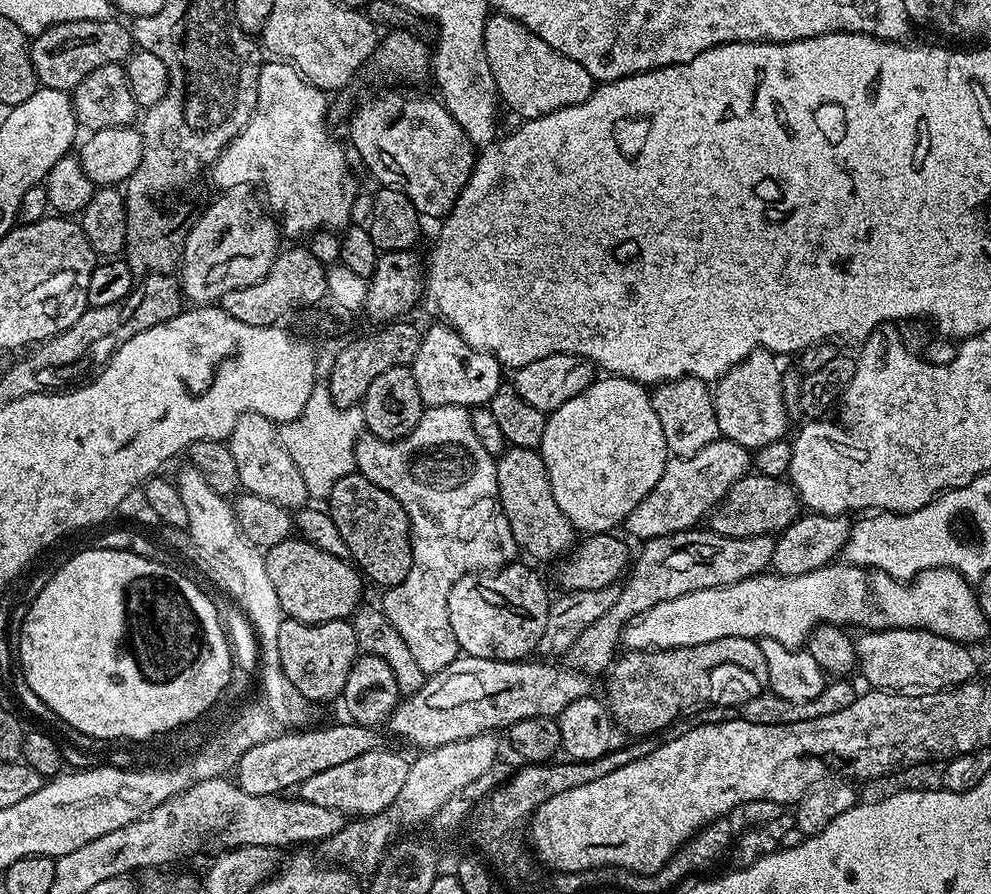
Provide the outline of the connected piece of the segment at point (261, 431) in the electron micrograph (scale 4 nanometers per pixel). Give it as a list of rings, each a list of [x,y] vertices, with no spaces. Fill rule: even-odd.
[[[253,412],[242,414],[226,443],[230,454],[234,454],[240,487],[245,493],[269,499],[289,510],[299,510],[309,503],[306,482],[298,466],[294,466],[294,458],[290,458],[290,454],[284,449],[277,425],[270,418]]]

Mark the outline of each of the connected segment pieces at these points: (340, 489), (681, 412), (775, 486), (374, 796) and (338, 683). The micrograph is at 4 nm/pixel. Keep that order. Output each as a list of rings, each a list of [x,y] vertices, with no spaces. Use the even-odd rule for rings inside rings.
[[[355,470],[348,472],[334,482],[334,490],[330,490],[326,498],[326,511],[330,518],[334,518],[334,526],[338,526],[338,534],[342,534],[342,542],[346,542],[355,567],[369,581],[372,579],[381,584],[381,589],[387,590],[403,582],[406,574],[410,574],[412,534],[408,515],[402,502],[386,494],[382,486],[374,486],[370,478]]]
[[[683,376],[680,380],[667,380],[651,389],[654,414],[662,422],[662,434],[672,456],[693,456],[720,436],[718,418],[714,414],[714,392],[705,381],[693,376]]]
[[[744,476],[730,490],[721,503],[710,513],[711,531],[720,536],[772,536],[791,526],[798,516],[796,489],[787,479],[779,476]]]
[[[388,751],[367,752],[353,758],[351,762],[342,762],[342,766],[322,770],[322,774],[314,774],[314,778],[306,778],[306,782],[298,785],[299,799],[345,814],[353,812],[352,816],[356,818],[384,811],[398,798],[398,792],[406,781],[409,768],[407,759],[403,760],[398,753]]]
[[[284,619],[278,629],[278,654],[282,670],[305,696],[313,702],[332,700],[341,695],[358,655],[354,630],[348,620],[331,620],[321,624],[307,624]]]

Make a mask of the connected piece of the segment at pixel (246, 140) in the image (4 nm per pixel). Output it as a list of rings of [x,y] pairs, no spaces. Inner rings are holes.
[[[277,59],[271,63],[261,63],[258,102],[254,114],[212,165],[212,180],[220,190],[240,190],[248,186],[244,184],[257,184],[264,188],[268,195],[267,207],[274,213],[285,237],[308,238],[321,229],[343,229],[351,221],[348,219],[352,216],[352,203],[356,200],[356,182],[348,169],[349,153],[346,148],[344,153],[343,146],[335,144],[328,133],[328,100],[324,97],[327,96],[325,89],[314,87],[293,64],[285,64],[283,60]]]

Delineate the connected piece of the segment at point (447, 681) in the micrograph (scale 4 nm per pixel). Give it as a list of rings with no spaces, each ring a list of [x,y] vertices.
[[[461,654],[454,662],[450,662],[450,666],[446,666],[440,672],[431,673],[417,692],[405,695],[386,721],[386,728],[389,728],[394,735],[417,744],[417,749],[432,749],[444,743],[474,738],[475,735],[495,733],[498,728],[507,730],[522,718],[559,717],[560,712],[566,710],[566,706],[570,706],[570,702],[576,702],[578,698],[589,695],[589,677],[580,669],[571,666],[559,668],[556,662],[528,663],[532,662],[491,660]]]

